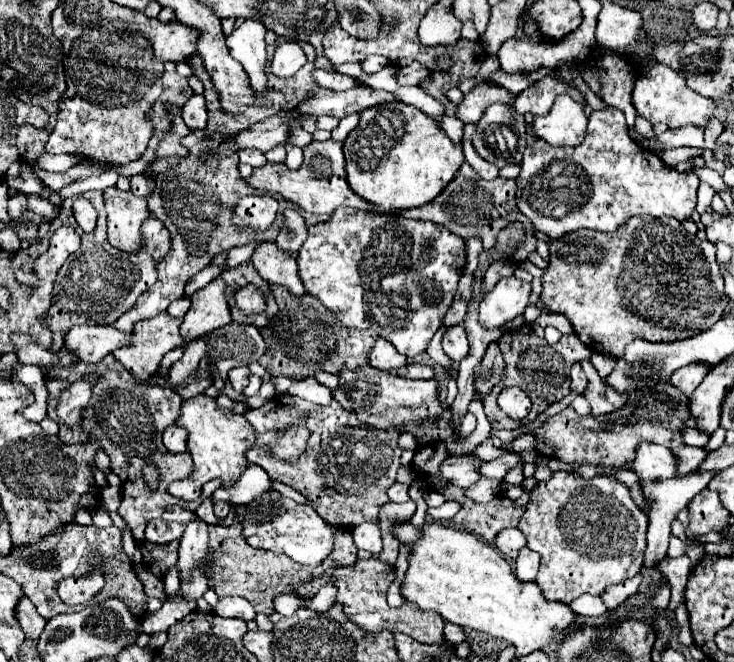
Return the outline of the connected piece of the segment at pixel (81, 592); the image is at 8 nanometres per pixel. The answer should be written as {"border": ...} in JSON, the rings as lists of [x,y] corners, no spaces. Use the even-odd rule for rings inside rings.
{"border":[[[101,567],[95,569],[95,573],[79,577],[79,579],[63,579],[59,583],[59,597],[67,603],[67,605],[83,605],[87,603],[93,595],[97,595],[103,587],[103,573]]]}

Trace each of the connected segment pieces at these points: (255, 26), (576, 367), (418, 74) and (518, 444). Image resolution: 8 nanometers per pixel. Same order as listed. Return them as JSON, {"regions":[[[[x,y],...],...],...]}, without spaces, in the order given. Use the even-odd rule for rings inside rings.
{"regions":[[[[245,21],[237,27],[229,37],[227,45],[231,55],[243,65],[245,73],[249,75],[251,89],[255,95],[263,97],[267,93],[267,51],[265,51],[265,25],[261,21]]],[[[577,361],[571,367],[571,389],[577,391],[577,393],[581,393],[585,387],[587,387],[587,377],[585,377],[585,373],[581,369],[581,363]]],[[[413,61],[407,67],[401,67],[397,71],[397,79],[399,85],[419,85],[421,81],[425,81],[427,77],[431,77],[431,69],[427,69],[425,65],[421,65],[419,61]]],[[[521,435],[515,438],[510,444],[512,451],[516,453],[523,451],[523,449],[535,451],[535,437],[531,437],[531,435]]]]}

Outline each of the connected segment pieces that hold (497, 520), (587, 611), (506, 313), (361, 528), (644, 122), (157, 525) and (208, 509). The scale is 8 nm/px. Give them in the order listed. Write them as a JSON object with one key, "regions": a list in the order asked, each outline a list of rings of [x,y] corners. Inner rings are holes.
{"regions":[[[[449,483],[443,487],[441,493],[447,501],[461,503],[461,511],[451,519],[453,525],[457,529],[473,533],[475,537],[481,537],[487,543],[493,543],[497,533],[501,533],[503,529],[517,527],[525,513],[525,505],[517,505],[503,493],[495,495],[495,499],[491,499],[489,503],[475,503],[465,497],[465,489]]],[[[585,595],[585,597],[577,597],[573,603],[571,603],[571,609],[579,615],[589,615],[589,617],[599,617],[599,615],[605,615],[607,613],[607,607],[603,603],[601,597],[591,597],[591,595]]],[[[503,277],[479,305],[479,323],[485,329],[497,329],[521,315],[527,307],[531,285],[517,277]]],[[[361,523],[357,525],[353,531],[353,541],[359,549],[365,549],[373,555],[379,555],[381,549],[383,549],[383,541],[381,541],[381,531],[379,531],[379,525],[373,525],[373,523]]],[[[637,115],[637,121],[635,121],[635,127],[633,127],[633,129],[635,129],[639,135],[643,135],[643,137],[648,139],[655,139],[657,136],[651,127],[653,127],[653,125],[651,125],[649,119],[645,119],[643,115]]],[[[153,519],[149,521],[147,529],[145,529],[145,539],[149,543],[159,543],[159,545],[165,545],[165,543],[171,543],[173,539],[179,539],[182,537],[185,530],[185,525],[178,523],[167,523],[163,519]]],[[[210,497],[205,499],[205,501],[203,501],[203,503],[197,508],[195,513],[198,518],[203,520],[207,524],[218,524],[219,523],[219,520],[214,515],[213,503]]]]}

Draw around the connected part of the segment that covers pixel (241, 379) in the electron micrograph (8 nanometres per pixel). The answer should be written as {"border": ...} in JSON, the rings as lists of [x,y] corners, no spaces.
{"border":[[[237,367],[237,369],[231,369],[229,371],[229,381],[233,385],[235,391],[243,391],[247,385],[249,385],[249,367]]]}

